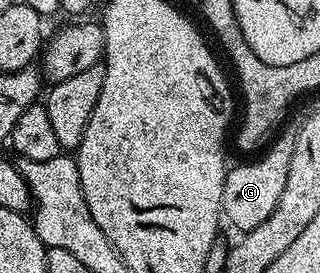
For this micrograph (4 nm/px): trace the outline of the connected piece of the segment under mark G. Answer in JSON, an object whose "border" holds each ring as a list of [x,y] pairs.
{"border":[[[291,133],[284,134],[261,158],[256,158],[253,162],[248,162],[245,166],[236,166],[227,171],[224,175],[224,208],[223,217],[232,226],[237,226],[237,231],[247,232],[258,228],[258,224],[262,224],[262,220],[266,220],[266,216],[270,216],[270,212],[274,212],[274,208],[278,204],[278,196],[282,196],[282,188],[286,188],[286,176],[290,176],[290,156],[294,152],[295,137]]]}

